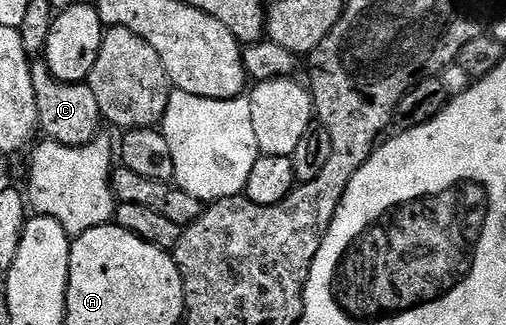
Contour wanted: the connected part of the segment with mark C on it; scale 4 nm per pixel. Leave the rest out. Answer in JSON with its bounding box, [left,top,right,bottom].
[31,61,104,147]

